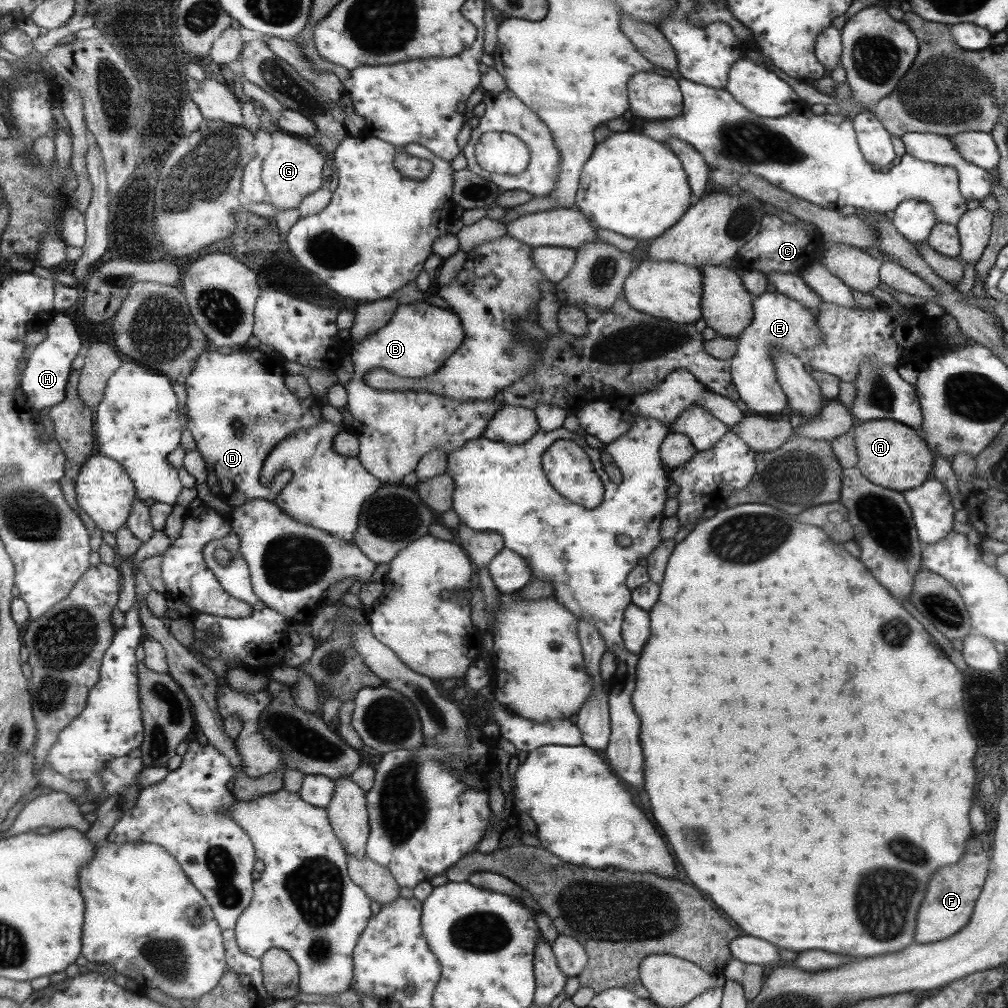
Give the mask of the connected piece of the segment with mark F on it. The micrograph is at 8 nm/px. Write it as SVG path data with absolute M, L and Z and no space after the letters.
M980 839L969 841L964 855L956 864L948 864L931 876L926 900L920 904L919 914L916 916L916 942L920 944L936 943L951 938L970 922L972 912L975 912L975 904L983 892L984 880L990 875L988 866L991 860L986 856Z

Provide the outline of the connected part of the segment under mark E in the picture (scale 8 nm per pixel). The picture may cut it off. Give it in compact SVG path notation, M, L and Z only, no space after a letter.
M778 291L758 295L754 298L755 318L741 333L736 355L730 360L731 376L738 390L739 400L756 415L779 414L786 408L786 394L780 390L773 356L777 352L788 352L797 356L806 348L811 348L823 338L815 324L817 315L801 302L788 298Z

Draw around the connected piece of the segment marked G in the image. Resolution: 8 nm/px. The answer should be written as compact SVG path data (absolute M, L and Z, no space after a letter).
M276 131L271 134L273 145L270 153L262 163L262 179L267 189L267 201L272 203L276 210L288 210L299 208L300 203L316 192L322 186L322 168L326 164L326 158L322 154L316 154L316 148L310 146L310 142L300 142L298 138L292 138L284 131Z

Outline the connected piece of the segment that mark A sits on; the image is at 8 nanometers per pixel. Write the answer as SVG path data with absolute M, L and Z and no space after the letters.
M870 420L859 422L852 433L859 459L857 468L868 480L902 493L918 488L928 480L928 474L935 466L934 456L916 429L895 420Z

